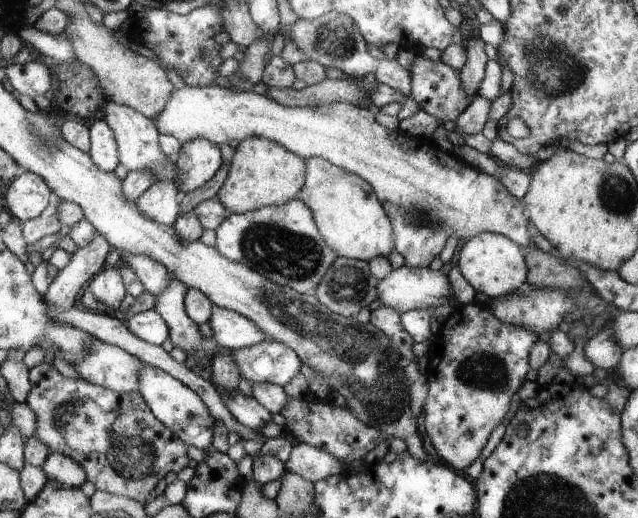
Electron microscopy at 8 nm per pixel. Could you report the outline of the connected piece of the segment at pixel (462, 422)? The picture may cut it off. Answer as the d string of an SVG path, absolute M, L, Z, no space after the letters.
M476 303L459 305L444 324L438 326L436 337L427 352L429 362L424 376L430 390L423 404L423 412L426 436L442 458L442 463L454 471L464 470L480 456L490 432L506 416L512 396L522 386L531 368L532 348L539 341L539 335L519 325L501 322L488 306Z

